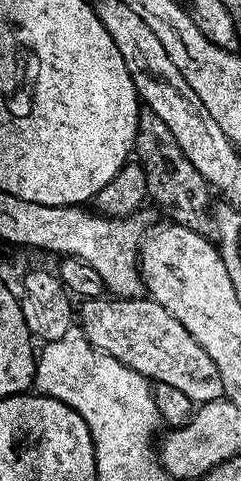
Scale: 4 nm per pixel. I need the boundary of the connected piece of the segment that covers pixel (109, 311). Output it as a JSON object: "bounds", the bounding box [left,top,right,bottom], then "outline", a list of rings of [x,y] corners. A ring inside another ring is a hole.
{"bounds":[79,297,225,404],"outline":[[[102,297],[84,300],[79,307],[79,326],[93,347],[115,357],[115,361],[123,361],[123,365],[135,369],[135,373],[153,383],[179,389],[179,393],[189,398],[190,404],[215,401],[225,394],[223,377],[219,377],[219,369],[215,369],[215,361],[207,357],[203,345],[199,345],[175,317],[153,299]]]}

